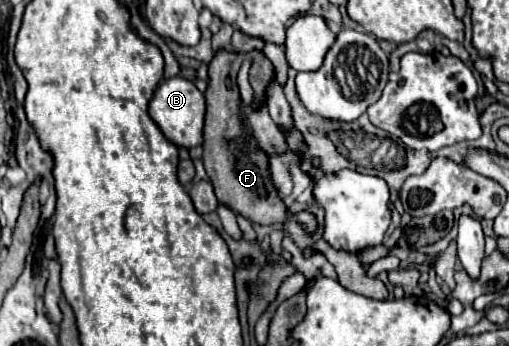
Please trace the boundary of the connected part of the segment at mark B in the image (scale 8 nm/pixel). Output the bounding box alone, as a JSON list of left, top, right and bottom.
[150,77,206,149]

